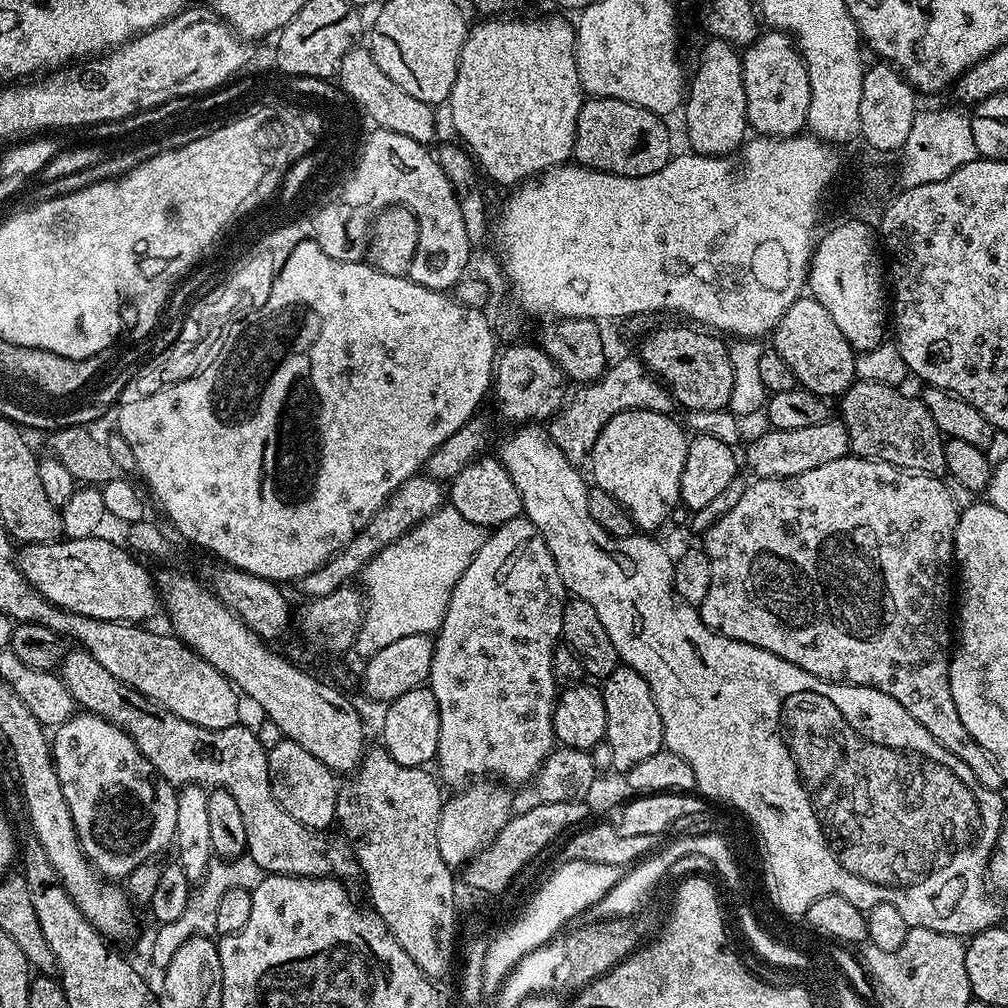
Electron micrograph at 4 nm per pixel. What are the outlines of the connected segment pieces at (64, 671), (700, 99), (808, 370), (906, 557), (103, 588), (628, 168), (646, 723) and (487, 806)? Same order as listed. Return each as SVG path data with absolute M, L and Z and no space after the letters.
M83 650L75 651L69 651L60 661L58 675L77 705L130 734L160 780L169 780L174 786L199 784L208 790L225 788L234 794L238 810L242 810L242 822L246 822L247 855L252 856L266 874L329 878L357 875L356 852L343 835L328 836L332 834L302 826L302 822L290 818L290 814L278 806L270 786L268 748L250 729L237 726L210 730L186 722L114 678L98 658Z
M715 38L707 41L704 53L700 56L700 69L696 77L691 77L686 88L686 103L683 105L684 128L688 131L688 144L693 153L698 156L730 156L749 135L748 115L746 114L746 86L742 82L742 56L724 40Z
M811 296L800 297L791 304L790 309L773 328L771 340L773 351L780 354L783 361L790 366L790 370L794 371L797 383L816 396L838 398L856 381L857 353L855 349L850 346L842 330L835 325L830 312Z
M851 454L838 458L834 462L825 462L822 466L817 466L815 470L806 470L806 474L787 476L786 478L778 478L775 476L774 478L766 478L765 480L759 478L753 479L749 483L746 494L742 494L742 498L730 510L730 514L718 518L718 522L714 522L714 526L710 526L708 531L703 533L702 540L704 541L702 541L702 547L704 553L712 559L712 573L710 574L710 590L706 590L706 598L698 605L698 611L704 625L707 628L713 628L721 636L734 638L738 642L746 642L747 644L758 646L762 650L766 650L770 654L774 654L778 658L782 658L802 670L814 674L818 678L833 682L843 681L845 684L865 684L867 688L877 688L886 694L890 694L890 698L894 698L894 702L902 705L906 710L906 714L910 714L910 718L914 718L926 730L930 730L933 738L943 748L950 750L950 754L954 754L954 758L966 762L966 766L970 766L974 778L978 778L978 782L982 782L984 788L1000 790L1006 784L1006 781L1002 778L1002 773L998 770L996 763L990 758L990 754L986 754L986 750L982 750L982 746L978 746L978 742L974 742L974 738L970 738L970 730L966 730L966 726L962 726L962 718L958 718L958 706L954 706L954 694L950 694L950 670L948 669L948 662L950 659L950 649L954 644L954 628L953 625L952 628L948 625L948 615L951 612L953 615L954 612L954 545L956 543L956 517L958 515L958 507L956 508L956 500L952 497L951 490L943 484L944 482L938 476L925 476L914 472L905 472L903 468L895 468L893 464L878 462L877 460L863 460L862 457Z
M96 534L79 538L81 540L61 538L53 544L23 545L18 552L18 563L29 586L50 603L74 614L95 620L148 622L144 620L150 619L156 608L158 612L162 604L153 573L148 573L127 547L119 548L108 540L99 540Z
M618 98L585 99L578 110L578 126L572 154L575 163L619 176L645 176L662 170L674 155L672 136L663 119L642 106Z
M616 667L603 681L602 695L606 706L606 741L614 754L613 769L627 774L631 768L638 766L638 762L646 762L650 754L658 754L664 748L662 718L658 714L658 706L654 706L650 686L646 686L646 678L633 668Z
M472 782L459 789L459 791L457 791L455 794L452 794L452 797L450 797L449 800L447 797L447 799L441 803L440 821L438 822L438 854L442 854L442 862L446 862L449 868L456 870L467 864L469 860L473 860L473 858L478 855L481 848L486 847L494 839L494 837L499 834L499 832L502 830L502 826L506 826L506 822L510 819L514 812L514 807L512 808L512 796L507 791L511 792L503 783L500 782Z

